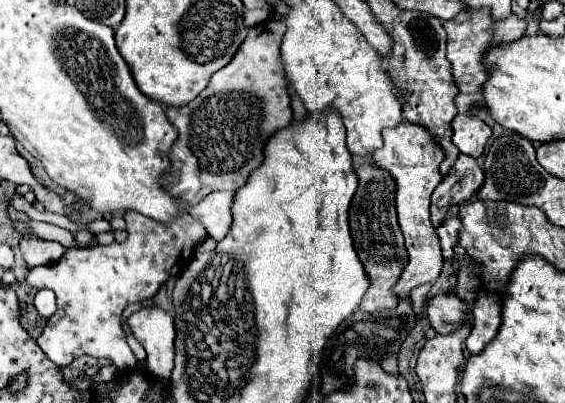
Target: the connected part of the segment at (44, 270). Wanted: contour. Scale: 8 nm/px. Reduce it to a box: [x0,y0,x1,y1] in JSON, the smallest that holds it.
[26,212,206,372]

